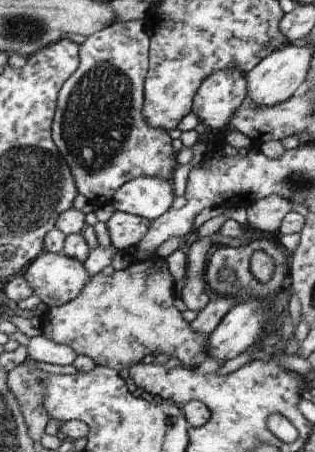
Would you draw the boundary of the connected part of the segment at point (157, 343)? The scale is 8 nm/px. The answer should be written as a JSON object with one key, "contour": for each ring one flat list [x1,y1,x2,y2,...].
{"contour":[[155,255,144,260,134,259,125,269,116,270,112,275,95,274,74,300,50,307,41,318,42,335,56,344,69,346,77,355,89,356,96,365,110,367,118,374,124,375,145,356,156,357,158,354,177,358,182,366,195,368,208,357,207,335,190,328,190,323,174,305,175,297,175,281,168,271,166,259]]}

